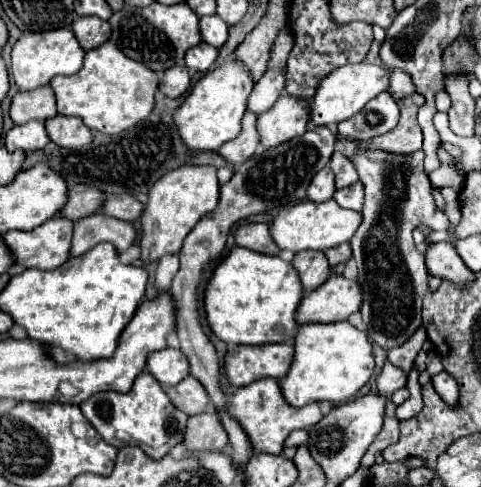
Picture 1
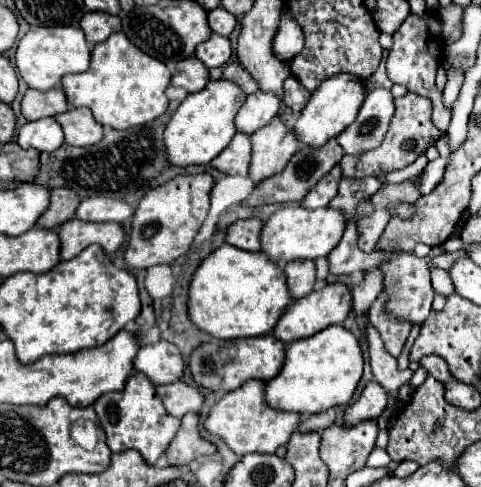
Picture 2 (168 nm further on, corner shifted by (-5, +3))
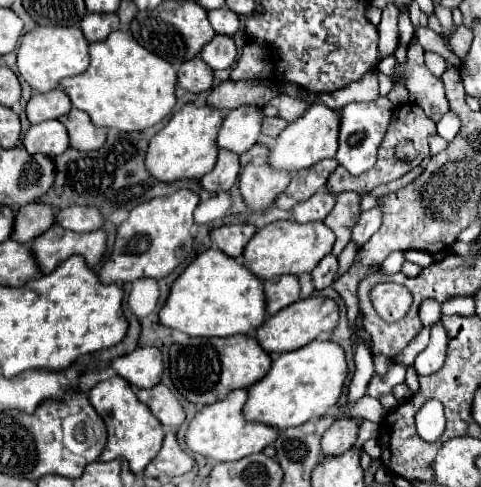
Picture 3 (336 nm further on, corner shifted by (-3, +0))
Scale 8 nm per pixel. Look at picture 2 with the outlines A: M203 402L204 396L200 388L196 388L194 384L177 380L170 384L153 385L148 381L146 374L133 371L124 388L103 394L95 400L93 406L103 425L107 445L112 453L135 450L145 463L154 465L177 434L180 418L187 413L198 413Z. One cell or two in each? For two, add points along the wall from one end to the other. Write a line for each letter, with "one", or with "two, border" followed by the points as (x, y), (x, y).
A: two, border (155, 385), (156, 395), (161, 400), (163, 408), (179, 419)

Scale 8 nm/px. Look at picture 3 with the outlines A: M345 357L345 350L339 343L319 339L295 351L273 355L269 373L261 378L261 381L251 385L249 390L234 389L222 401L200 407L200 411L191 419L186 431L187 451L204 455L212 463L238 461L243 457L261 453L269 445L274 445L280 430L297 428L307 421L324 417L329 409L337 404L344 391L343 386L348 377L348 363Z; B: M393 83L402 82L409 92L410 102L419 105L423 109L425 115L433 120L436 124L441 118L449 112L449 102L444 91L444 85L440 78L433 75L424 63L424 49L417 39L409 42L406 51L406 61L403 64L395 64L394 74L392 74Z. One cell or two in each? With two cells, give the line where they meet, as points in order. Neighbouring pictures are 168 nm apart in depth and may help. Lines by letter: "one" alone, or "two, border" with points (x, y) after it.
A: two, border (248, 390), (241, 409), (242, 415), (247, 420), (266, 423), (279, 430)
B: one

